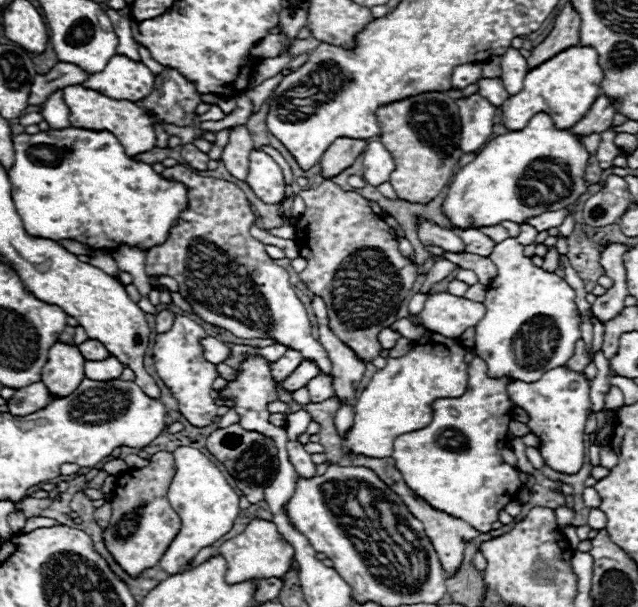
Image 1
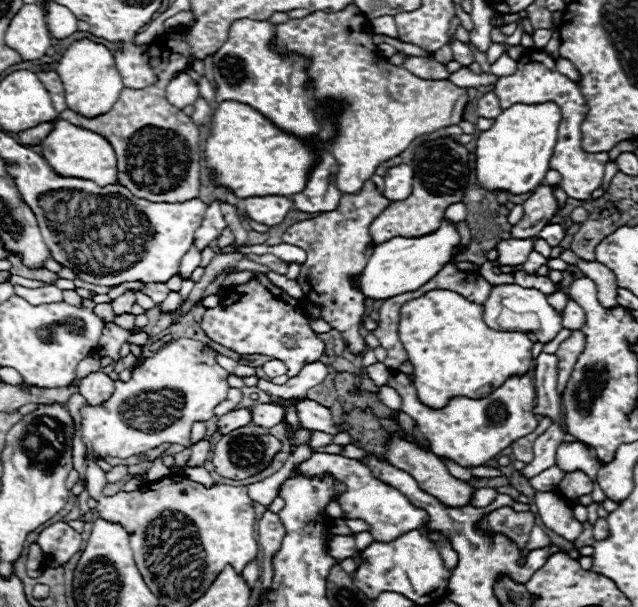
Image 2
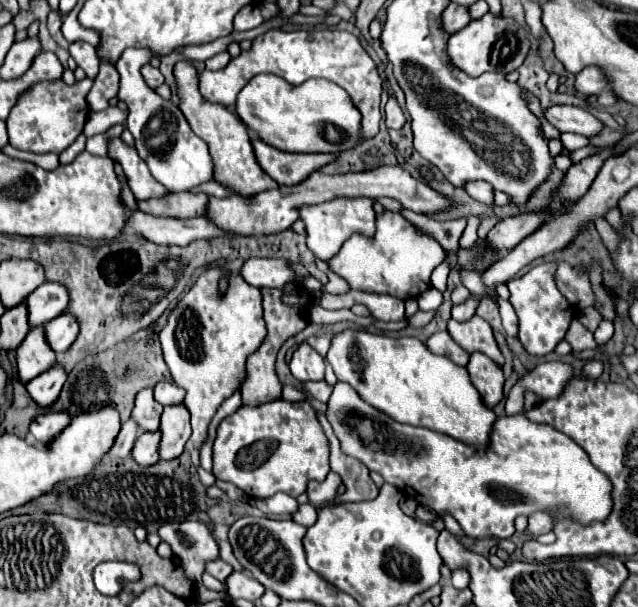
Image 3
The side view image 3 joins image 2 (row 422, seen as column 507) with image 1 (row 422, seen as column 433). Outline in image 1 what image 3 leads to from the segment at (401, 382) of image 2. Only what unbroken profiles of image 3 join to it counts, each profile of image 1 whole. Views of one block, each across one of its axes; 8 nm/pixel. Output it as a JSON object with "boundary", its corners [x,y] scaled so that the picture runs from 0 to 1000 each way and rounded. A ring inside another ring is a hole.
{"boundary":[[[749,586],[734,600],[734,639],[721,656],[690,656],[680,662],[680,689],[677,695],[652,712],[630,715],[618,728],[614,755],[621,761],[621,771],[627,774],[633,794],[639,804],[649,807],[649,814],[661,824],[668,824],[677,837],[699,843],[705,850],[715,850],[727,860],[734,860],[743,873],[765,880],[771,873],[771,863],[781,857],[781,847],[809,820],[818,791],[812,787],[812,778],[806,768],[793,764],[784,751],[784,741],[796,712],[799,699],[799,679],[806,666],[799,662],[793,649],[793,629],[799,623],[765,623],[762,619],[762,596]]]}

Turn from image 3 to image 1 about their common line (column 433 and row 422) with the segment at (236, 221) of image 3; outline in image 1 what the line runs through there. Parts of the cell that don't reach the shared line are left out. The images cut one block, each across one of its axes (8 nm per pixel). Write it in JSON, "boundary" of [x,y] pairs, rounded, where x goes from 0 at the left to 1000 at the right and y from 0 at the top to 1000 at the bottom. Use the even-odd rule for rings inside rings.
{"boundary":[[[276,521],[270,540],[257,550],[248,550],[245,567],[241,567],[245,613],[248,613],[251,626],[266,639],[270,652],[279,659],[282,682],[307,705],[329,702],[342,685],[339,682],[342,669],[335,666],[335,656],[329,652],[332,629],[342,619],[342,613],[339,613],[335,600],[323,596],[317,586],[317,570],[310,560],[320,550],[323,550],[320,540],[310,537],[304,527],[298,527],[295,521]]]}

